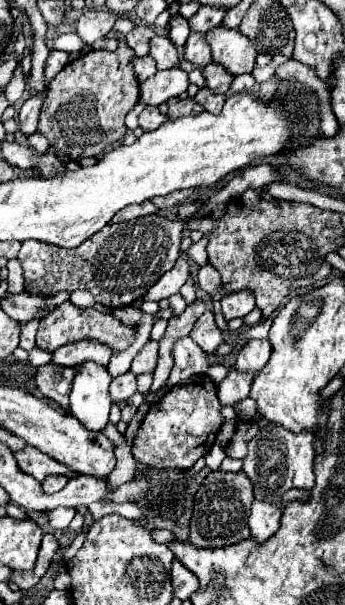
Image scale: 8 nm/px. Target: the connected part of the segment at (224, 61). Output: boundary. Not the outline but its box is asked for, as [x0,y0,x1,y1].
[206,24,256,74]

